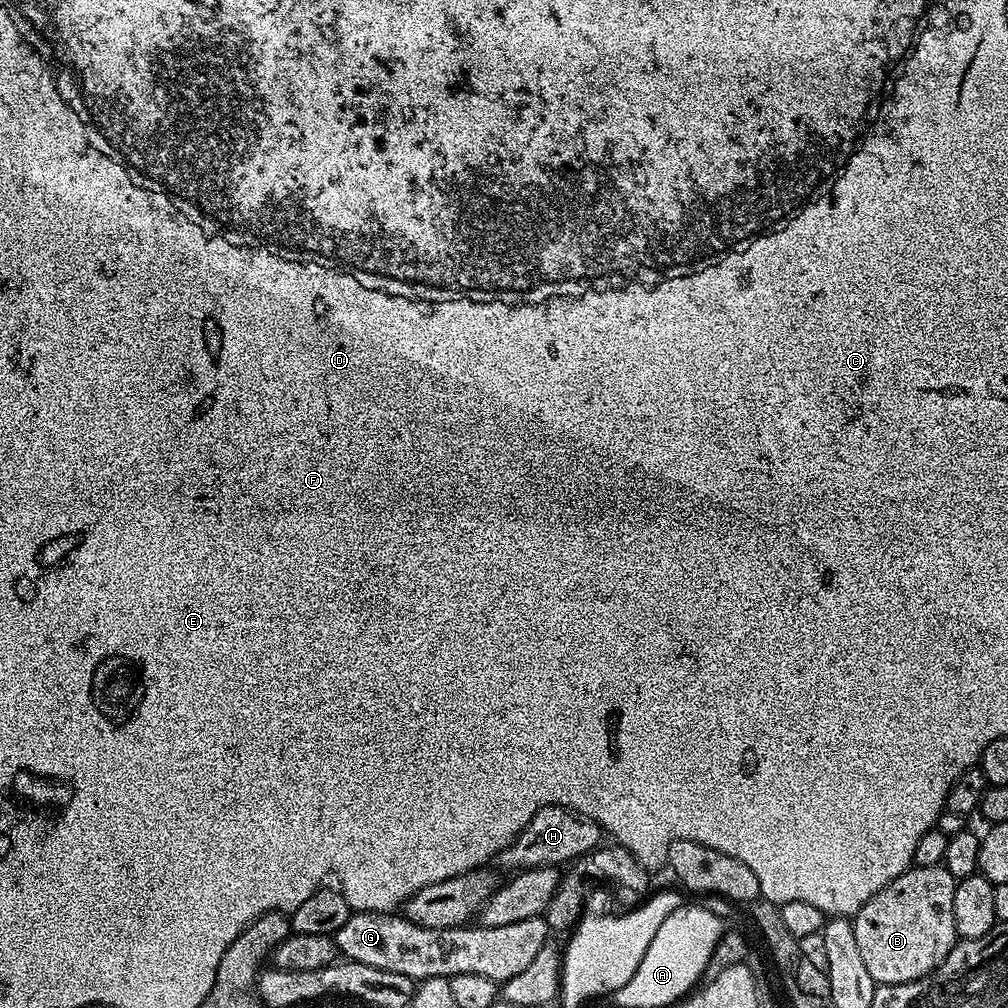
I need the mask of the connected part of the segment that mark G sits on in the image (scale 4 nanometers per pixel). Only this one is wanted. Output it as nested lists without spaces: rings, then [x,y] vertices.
[[[353,912],[335,932],[334,939],[336,951],[345,961],[406,974],[414,982],[425,980],[427,976],[449,977],[454,974],[482,974],[503,982],[514,978],[514,974],[526,970],[526,966],[534,962],[538,950],[549,943],[550,929],[543,916],[497,928],[461,926],[434,930],[418,926],[396,912]]]

